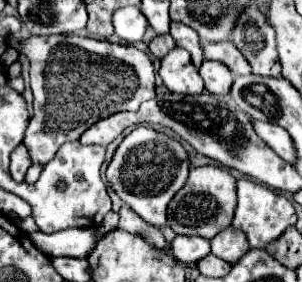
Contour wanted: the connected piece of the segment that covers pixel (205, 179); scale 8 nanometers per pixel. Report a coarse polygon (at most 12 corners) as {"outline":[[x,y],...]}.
{"outline":[[215,165],[189,171],[171,199],[177,235],[211,239],[231,225],[235,177]]}

